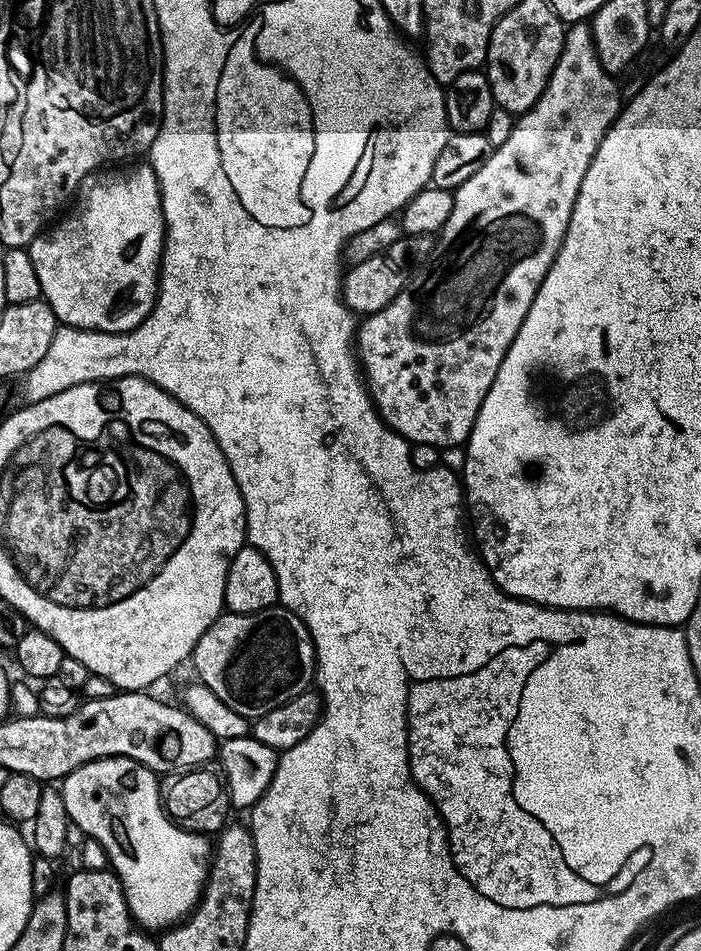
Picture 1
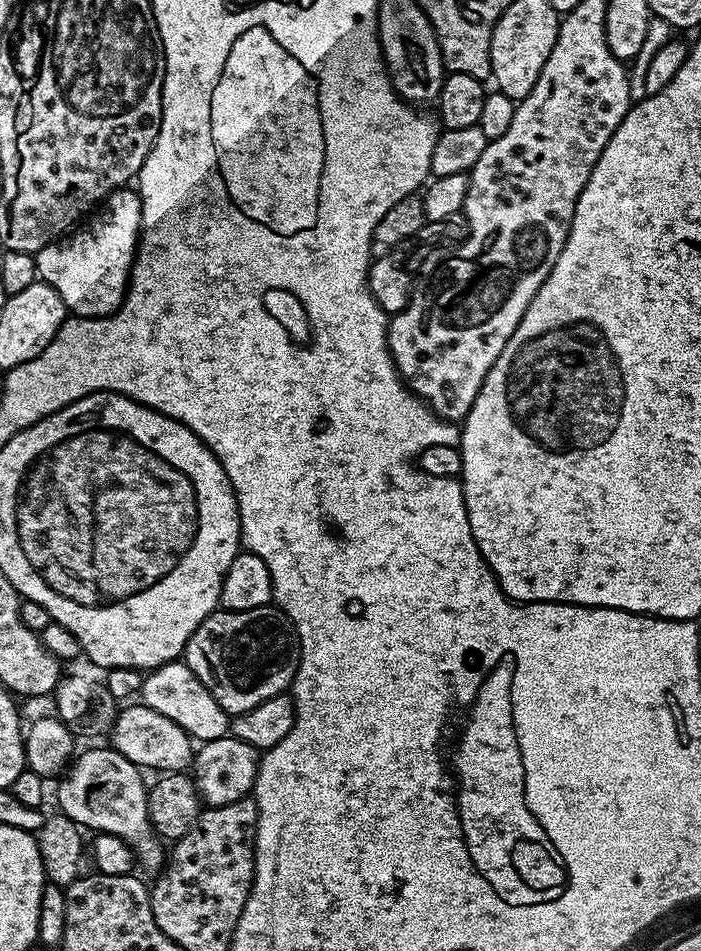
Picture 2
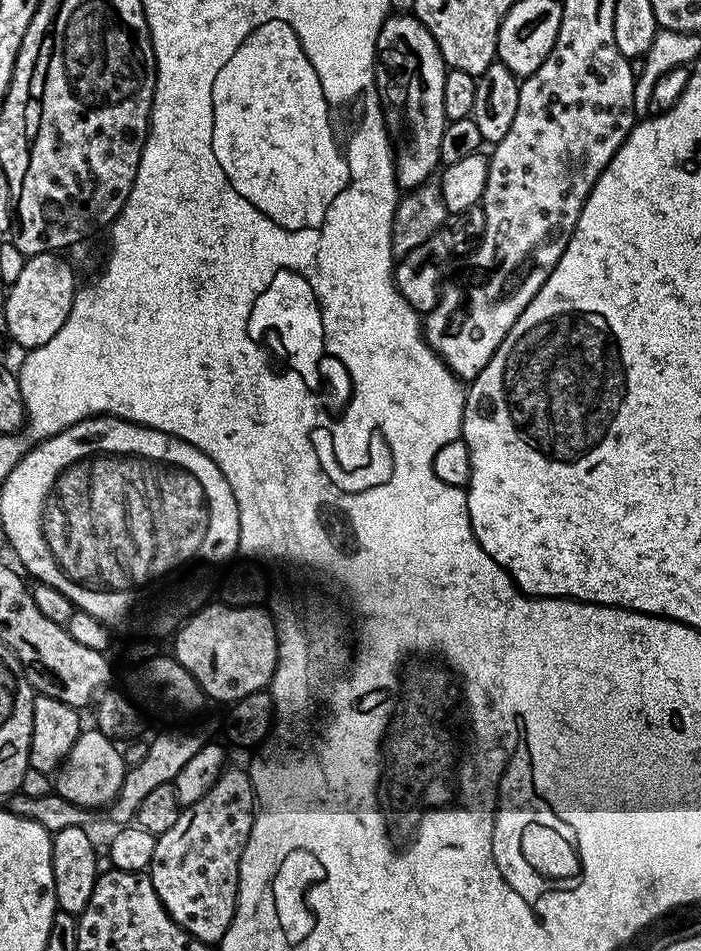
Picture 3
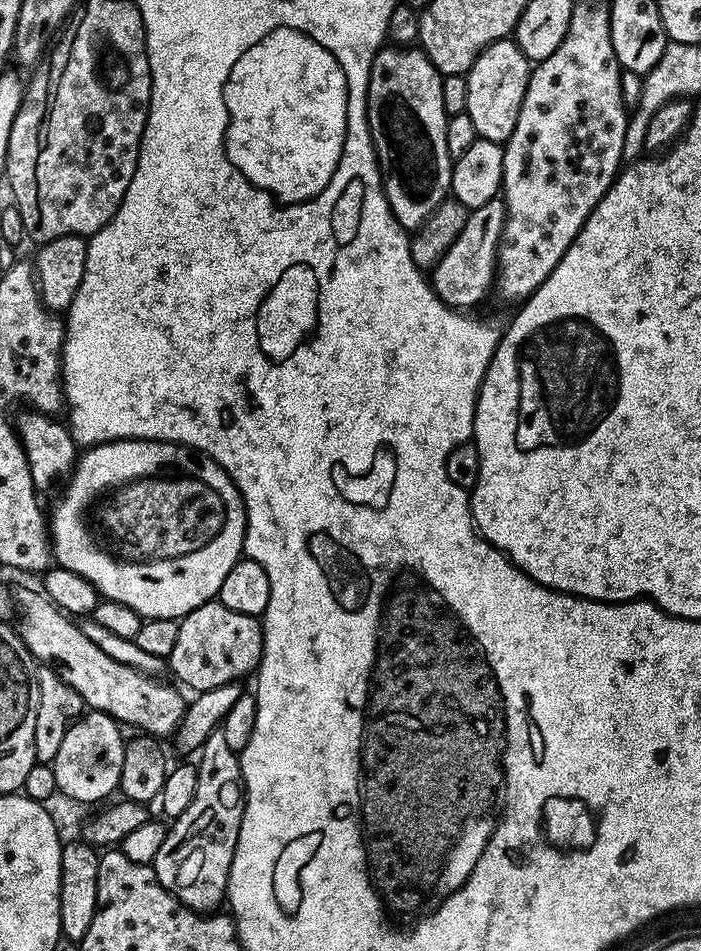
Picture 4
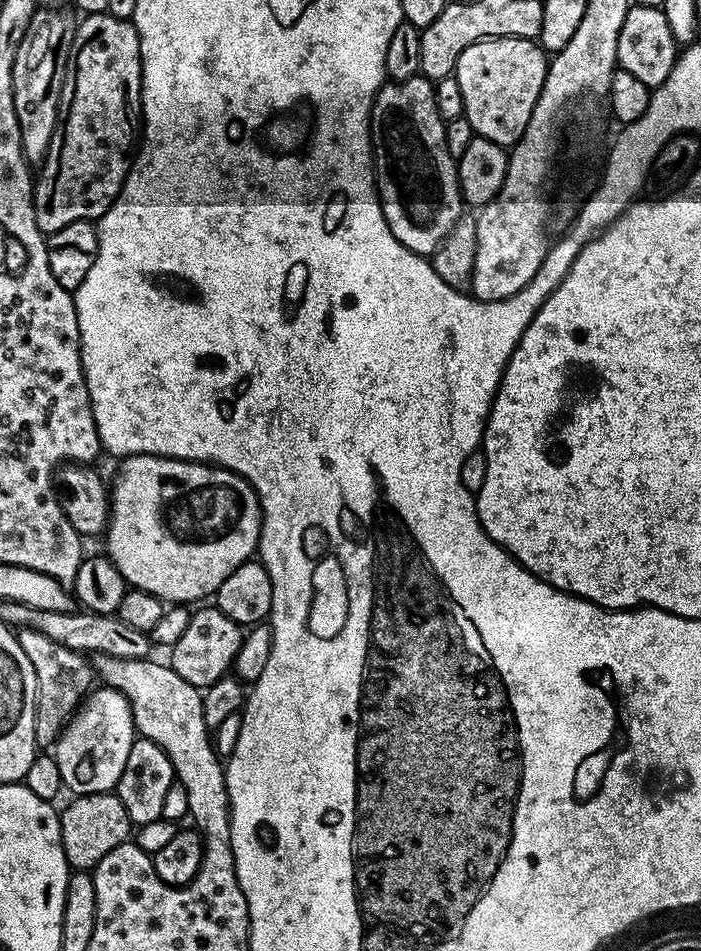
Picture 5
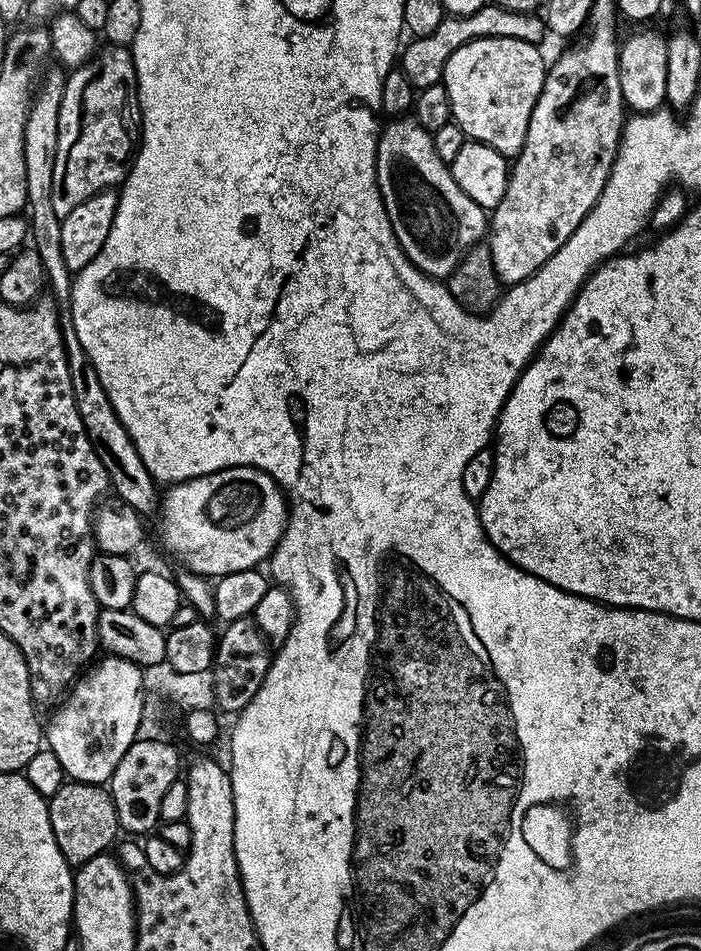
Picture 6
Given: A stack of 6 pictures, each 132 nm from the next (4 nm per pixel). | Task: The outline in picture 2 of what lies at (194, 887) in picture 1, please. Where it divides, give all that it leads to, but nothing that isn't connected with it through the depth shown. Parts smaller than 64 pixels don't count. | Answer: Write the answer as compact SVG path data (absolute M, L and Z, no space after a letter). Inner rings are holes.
M111 746L92 748L79 756L80 753L59 781L60 789L56 792L56 800L60 803L59 811L76 825L85 829L93 828L93 833L105 832L122 838L132 845L141 865L159 869L165 863L166 852L159 848L161 845L150 835L149 789L146 784L144 788L144 780L140 777L143 776L141 769L131 764L121 752Z

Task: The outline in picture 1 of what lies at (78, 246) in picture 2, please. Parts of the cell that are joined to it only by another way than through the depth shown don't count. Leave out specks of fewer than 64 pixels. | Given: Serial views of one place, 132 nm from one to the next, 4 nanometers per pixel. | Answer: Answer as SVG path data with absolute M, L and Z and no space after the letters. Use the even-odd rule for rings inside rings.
M132 162L127 166L108 166L90 173L76 191L75 204L76 209L69 214L68 220L53 223L35 236L27 247L41 283L40 295L48 301L57 321L65 327L108 333L137 328L156 303L160 257L164 254L164 211L158 178L151 163Z

